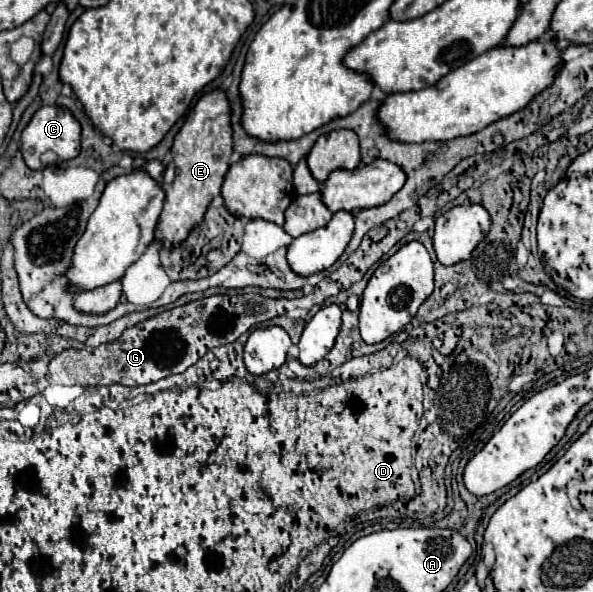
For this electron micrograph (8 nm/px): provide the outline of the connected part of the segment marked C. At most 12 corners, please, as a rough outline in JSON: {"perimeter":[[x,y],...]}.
{"perimeter":[[42,106],[22,132],[32,170],[80,152],[80,124],[66,108]]}

